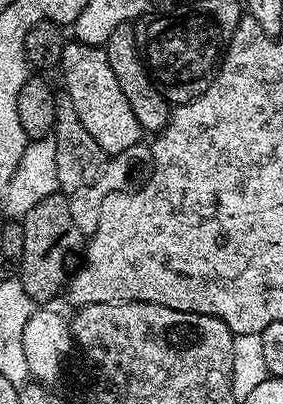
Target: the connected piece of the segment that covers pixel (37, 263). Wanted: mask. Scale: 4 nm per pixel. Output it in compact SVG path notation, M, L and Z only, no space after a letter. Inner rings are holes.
M63 192L46 195L40 203L35 203L28 214L22 218L24 227L24 246L22 247L22 263L18 274L19 284L30 295L34 303L52 303L56 296L65 292L73 273L81 264L86 248L86 235L78 231L74 218L70 215L69 198Z

